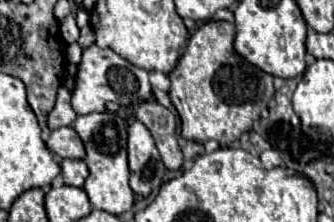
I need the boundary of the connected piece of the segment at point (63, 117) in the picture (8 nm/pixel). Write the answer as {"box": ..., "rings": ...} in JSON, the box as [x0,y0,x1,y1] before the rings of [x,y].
{"box":[47,88,77,130],"rings":[[[61,88],[57,92],[55,108],[47,116],[47,124],[49,124],[51,130],[55,130],[55,128],[61,128],[61,126],[71,126],[75,118],[77,118],[77,114],[71,108],[71,94],[65,88]]]}

